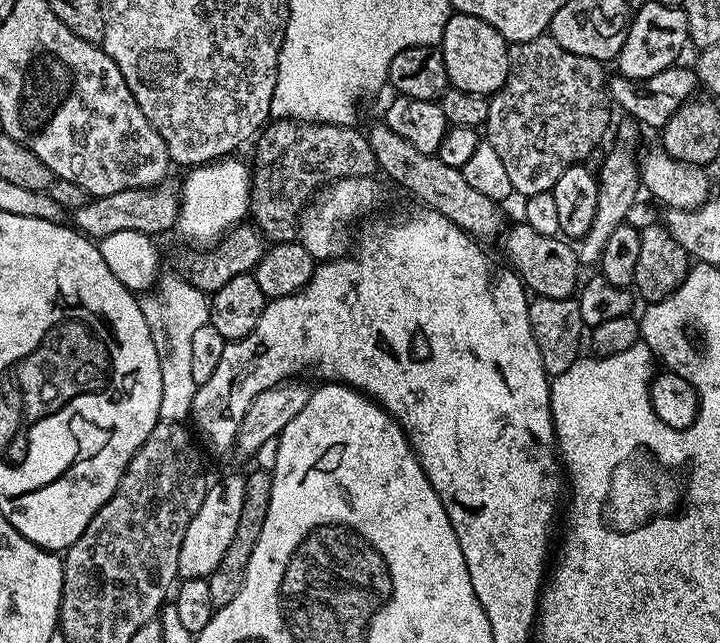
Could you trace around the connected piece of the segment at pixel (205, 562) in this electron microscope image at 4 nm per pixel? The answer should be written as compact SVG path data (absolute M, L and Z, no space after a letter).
M224 476L217 484L213 483L204 493L202 506L198 506L198 514L186 526L186 538L182 538L182 550L178 550L177 577L180 580L202 580L214 570L218 570L218 562L226 554L230 542L234 538L234 530L238 530L238 518L242 515L242 502L246 498L247 479L241 476Z

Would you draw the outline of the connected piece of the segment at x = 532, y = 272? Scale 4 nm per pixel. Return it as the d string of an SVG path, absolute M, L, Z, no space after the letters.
M523 222L512 227L504 238L504 252L509 267L523 281L525 289L536 296L546 298L569 298L577 291L576 268L578 252L567 239L538 234L533 227Z

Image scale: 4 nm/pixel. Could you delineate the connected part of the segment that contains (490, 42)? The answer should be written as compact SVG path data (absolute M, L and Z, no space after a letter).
M454 14L446 22L446 30L438 45L444 55L444 65L451 87L466 90L470 94L491 97L506 82L508 73L509 41L494 26L482 22L482 18Z

